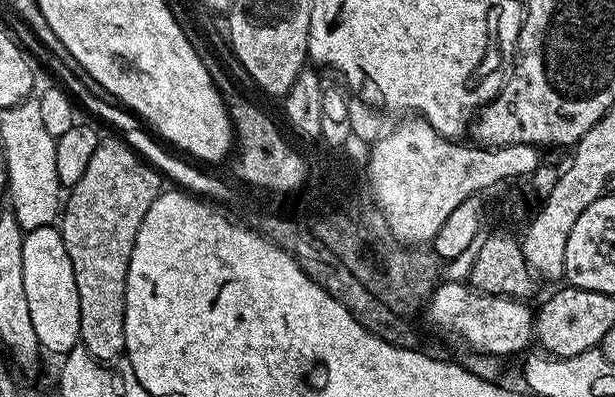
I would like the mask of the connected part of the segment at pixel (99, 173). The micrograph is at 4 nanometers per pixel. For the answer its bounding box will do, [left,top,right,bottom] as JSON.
[58,138,162,365]

